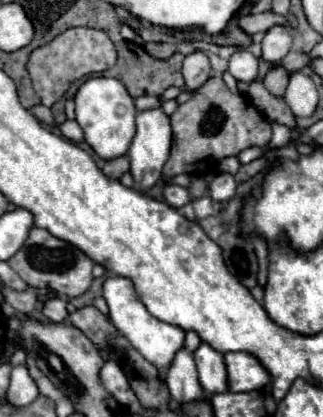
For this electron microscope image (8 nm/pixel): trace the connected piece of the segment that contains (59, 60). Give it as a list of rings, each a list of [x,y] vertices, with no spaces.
[[[68,28],[60,36],[56,36],[50,44],[36,48],[30,54],[28,72],[32,78],[32,86],[36,94],[40,96],[44,106],[56,104],[70,88],[70,84],[82,76],[98,74],[116,64],[116,48],[112,40],[106,36],[106,32],[96,28]]]

